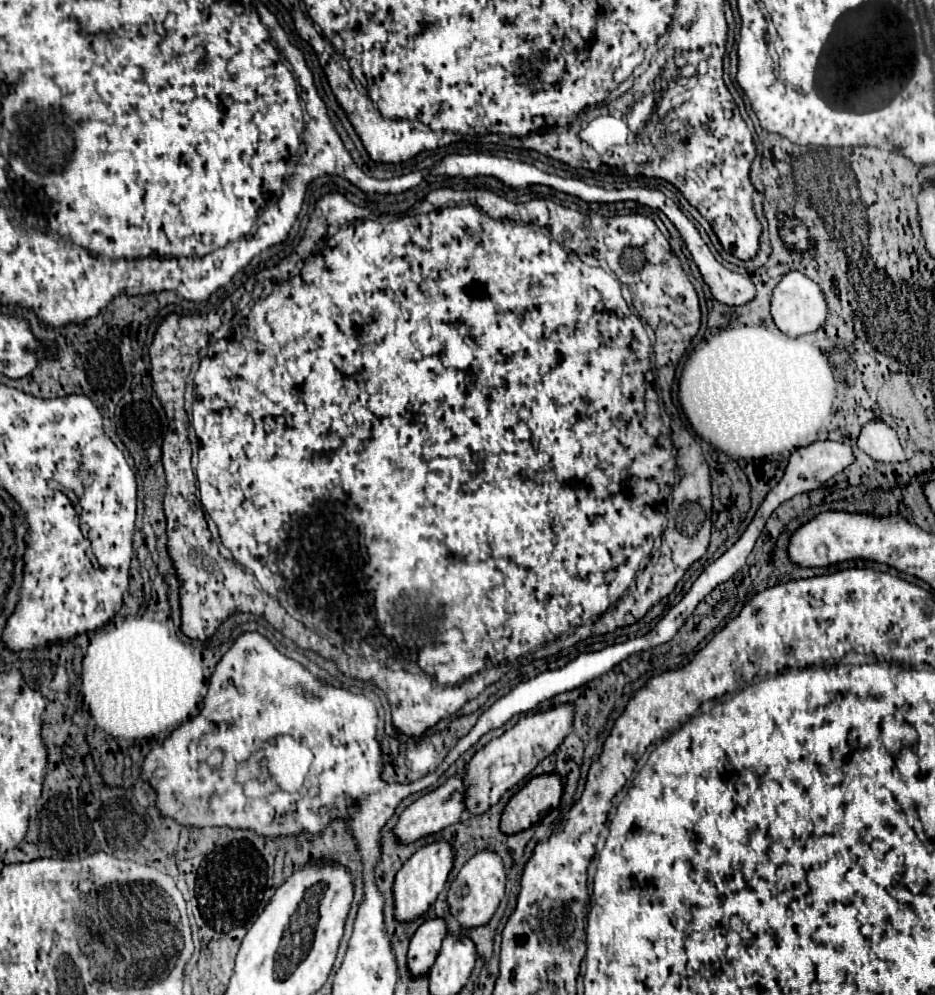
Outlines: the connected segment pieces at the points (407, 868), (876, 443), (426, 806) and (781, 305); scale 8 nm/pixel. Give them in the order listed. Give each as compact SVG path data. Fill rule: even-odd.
M436 841L436 843L420 847L404 863L404 867L396 873L394 887L392 887L394 889L394 919L398 923L414 921L428 911L428 907L436 901L438 893L444 889L452 863L454 863L454 849L450 849L450 845L446 845L444 841Z
M872 419L862 425L862 431L858 435L858 447L880 463L906 461L906 453L898 443L896 431L882 419Z
M450 777L444 785L440 785L438 789L422 795L420 799L416 799L410 807L406 807L400 817L398 823L394 825L394 835L398 839L400 845L408 845L414 843L426 835L434 835L438 831L442 831L444 827L456 823L462 815L462 779L460 777Z
M790 271L776 285L774 297L772 297L772 317L774 317L776 327L784 335L800 337L806 333L814 333L820 327L824 327L826 315L828 315L828 305L826 305L826 297L822 293L822 287L816 281L812 281L810 277L806 277L804 273Z

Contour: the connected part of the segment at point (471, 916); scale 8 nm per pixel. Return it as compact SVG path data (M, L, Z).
M486 851L476 853L470 861L466 861L462 871L450 883L448 889L450 913L456 917L462 929L474 929L486 925L494 915L494 911L498 909L500 899L504 897L504 885L506 885L506 875L502 869L502 861L498 861L494 853L486 853Z

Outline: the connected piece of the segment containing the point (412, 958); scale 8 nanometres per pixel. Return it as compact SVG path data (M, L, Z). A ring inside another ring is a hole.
M442 919L422 923L410 939L408 947L408 975L418 979L428 975L432 963L438 957L442 939L446 937L446 925Z

